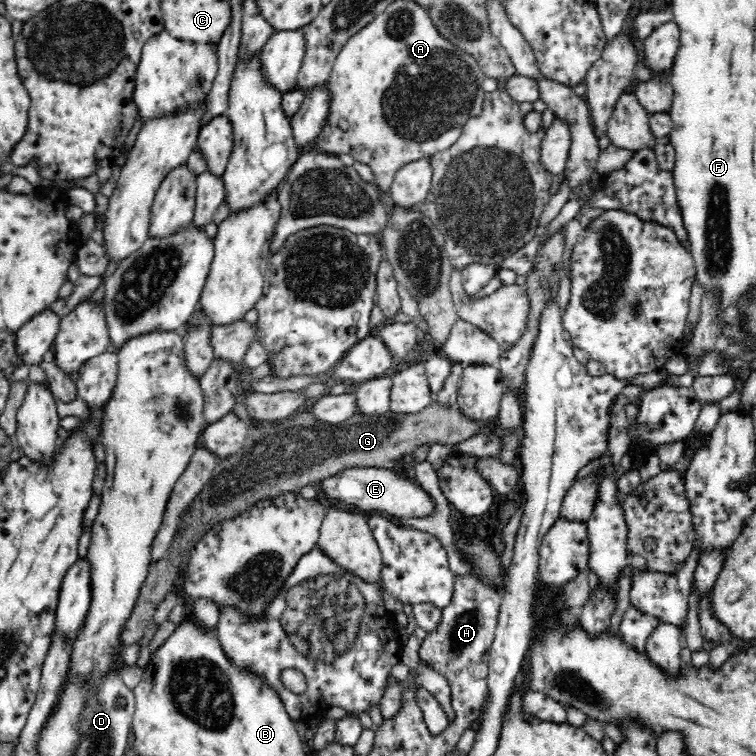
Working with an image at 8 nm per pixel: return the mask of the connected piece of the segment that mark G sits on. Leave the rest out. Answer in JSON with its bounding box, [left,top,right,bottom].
[117,399,490,646]

